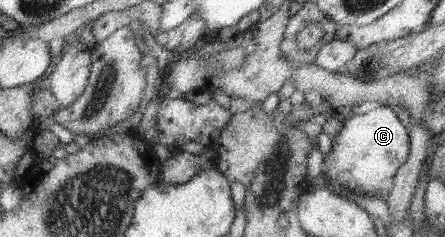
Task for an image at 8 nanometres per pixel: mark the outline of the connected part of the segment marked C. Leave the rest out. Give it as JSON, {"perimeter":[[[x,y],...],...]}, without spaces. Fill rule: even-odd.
{"perimeter":[[[376,106],[370,112],[354,114],[347,119],[342,112],[342,128],[334,136],[330,154],[324,154],[321,180],[327,182],[326,188],[338,196],[347,191],[354,194],[375,196],[385,199],[385,192],[379,188],[382,181],[393,179],[408,160],[410,138],[404,124],[398,119],[395,108]]]}

